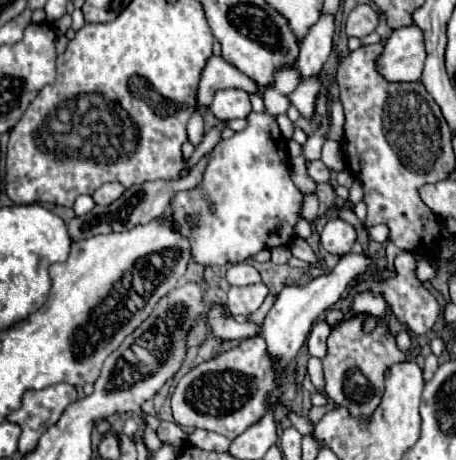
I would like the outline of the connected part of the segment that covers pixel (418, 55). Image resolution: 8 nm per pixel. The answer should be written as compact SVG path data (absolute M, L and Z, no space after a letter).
M411 24L395 30L391 38L385 42L385 52L377 60L377 66L379 66L377 70L389 82L415 82L423 72L423 64L425 64L425 38L421 36L421 28Z

